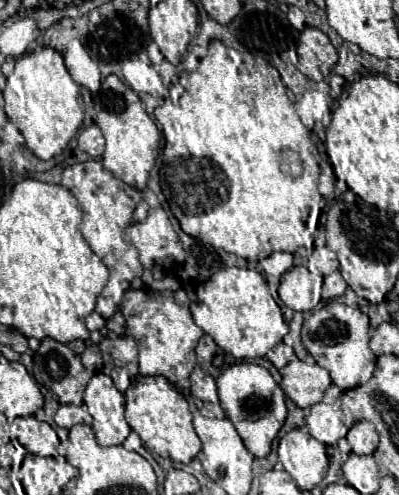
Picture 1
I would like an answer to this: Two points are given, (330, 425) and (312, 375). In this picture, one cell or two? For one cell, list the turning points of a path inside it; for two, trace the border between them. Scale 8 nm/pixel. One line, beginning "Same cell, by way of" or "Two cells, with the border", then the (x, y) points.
Two cells, with the border (306, 410), (320, 402), (328, 388), (332, 385)

